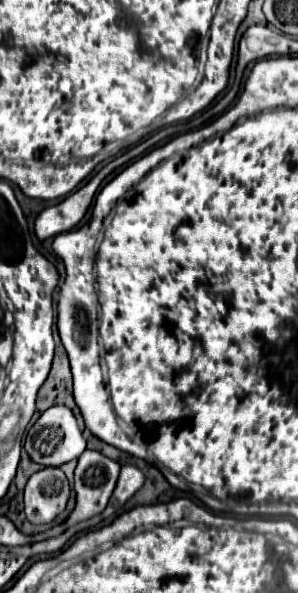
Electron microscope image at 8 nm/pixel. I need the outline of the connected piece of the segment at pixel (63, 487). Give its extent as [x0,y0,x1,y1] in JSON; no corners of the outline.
[25,468,69,524]

